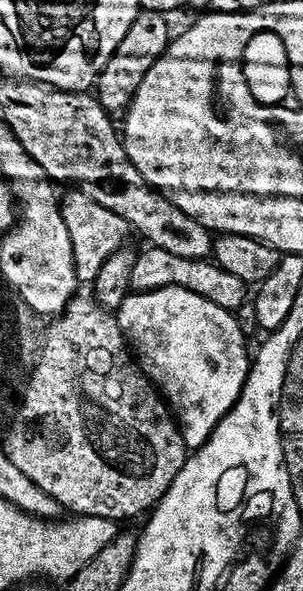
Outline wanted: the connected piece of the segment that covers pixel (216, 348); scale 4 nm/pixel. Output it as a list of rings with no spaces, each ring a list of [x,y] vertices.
[[[177,286],[129,292],[114,313],[136,365],[162,395],[176,419],[185,447],[189,451],[197,450],[206,444],[218,420],[222,420],[222,416],[232,410],[248,378],[250,350],[246,345],[246,337],[239,331],[235,313],[218,308],[218,304],[210,304],[210,300],[206,300],[206,296],[198,296],[198,292]]]

